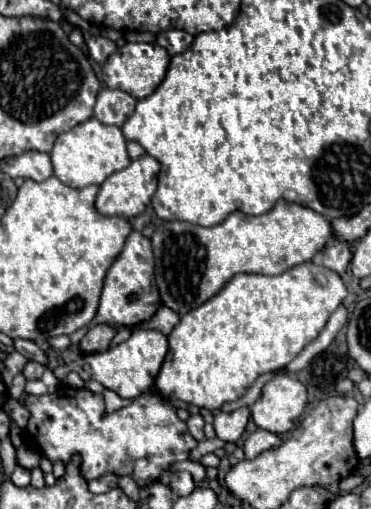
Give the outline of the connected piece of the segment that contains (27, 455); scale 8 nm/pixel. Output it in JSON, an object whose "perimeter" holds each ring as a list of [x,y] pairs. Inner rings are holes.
{"perimeter":[[[21,446],[17,448],[17,464],[27,470],[33,470],[39,466],[39,454],[27,446]]]}

